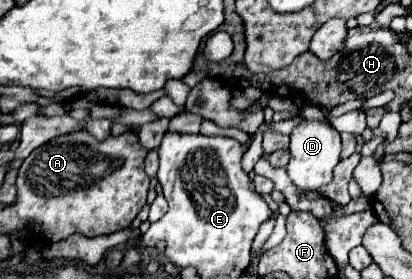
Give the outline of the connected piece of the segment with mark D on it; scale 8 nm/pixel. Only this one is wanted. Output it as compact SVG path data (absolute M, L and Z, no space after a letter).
M301 121L291 133L291 159L287 163L287 173L299 193L317 193L321 185L331 183L333 169L339 163L341 137L329 125L321 121Z

